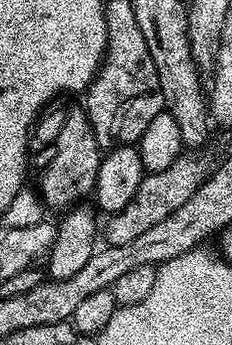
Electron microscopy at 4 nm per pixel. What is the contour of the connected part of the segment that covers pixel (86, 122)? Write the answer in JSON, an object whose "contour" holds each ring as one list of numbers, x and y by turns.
{"contour":[[83,106,76,108,65,117,56,131,56,136,41,149,35,152,34,163,40,166,40,187,38,194,45,208,56,210,56,213,71,209,93,194,96,189,98,165,102,158,102,148,94,129,90,125,90,117]]}

